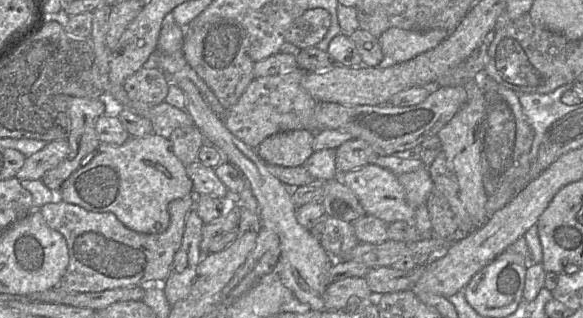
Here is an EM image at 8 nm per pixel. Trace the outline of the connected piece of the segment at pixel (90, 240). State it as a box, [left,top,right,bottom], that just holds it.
[39,192,194,293]

